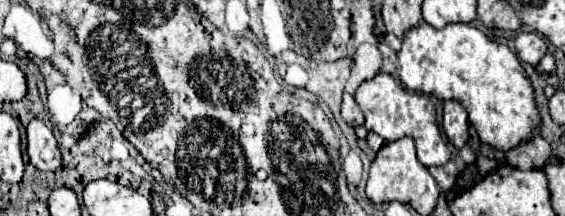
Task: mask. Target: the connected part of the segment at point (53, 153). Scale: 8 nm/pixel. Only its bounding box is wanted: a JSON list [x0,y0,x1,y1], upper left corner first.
[26,119,62,171]

